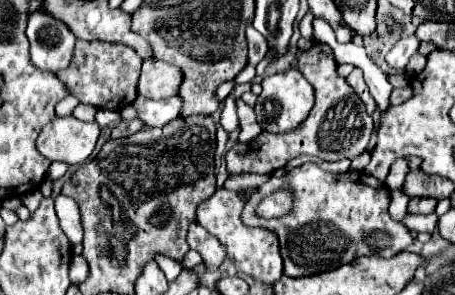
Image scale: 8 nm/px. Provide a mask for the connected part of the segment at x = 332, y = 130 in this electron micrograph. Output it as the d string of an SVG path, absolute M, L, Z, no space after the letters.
M316 43L298 59L298 71L316 91L316 103L308 119L290 133L274 135L262 131L250 143L236 143L226 153L228 173L272 173L274 169L284 167L290 159L300 155L314 155L324 161L338 161L338 159L354 159L366 151L374 121L366 113L364 103L350 91L346 79L338 77L332 49L324 43Z

